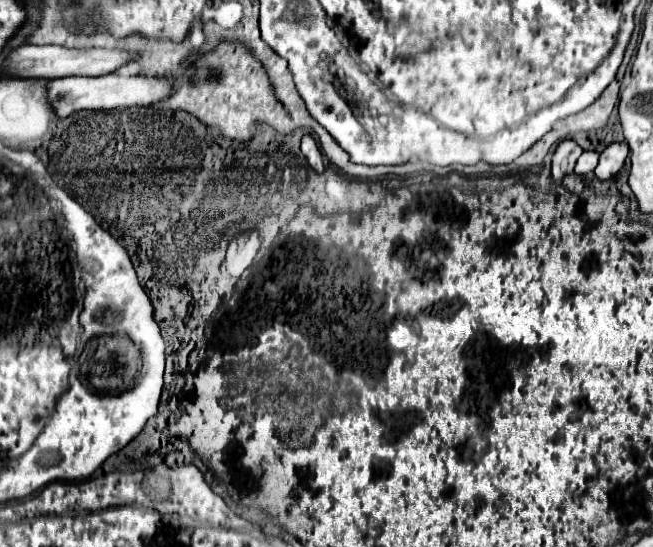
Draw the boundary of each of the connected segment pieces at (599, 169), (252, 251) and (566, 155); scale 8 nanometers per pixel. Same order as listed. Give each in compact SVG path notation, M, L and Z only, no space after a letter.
M625 143L607 145L599 157L599 165L595 167L597 179L607 181L607 179L615 177L627 159L627 153L629 153L629 147Z
M243 231L235 235L235 239L227 247L225 271L233 277L239 277L255 259L261 245L261 237L257 231Z
M563 139L553 153L553 171L551 171L553 179L559 181L565 175L573 173L573 167L581 153L583 153L583 149L573 139Z

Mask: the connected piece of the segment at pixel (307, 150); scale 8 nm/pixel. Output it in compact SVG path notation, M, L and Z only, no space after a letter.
M305 135L303 139L301 139L301 151L303 151L303 155L307 157L307 161L309 161L309 165L317 171L317 173L323 173L323 153L321 153L321 149L317 147L317 141L311 137L311 135Z

